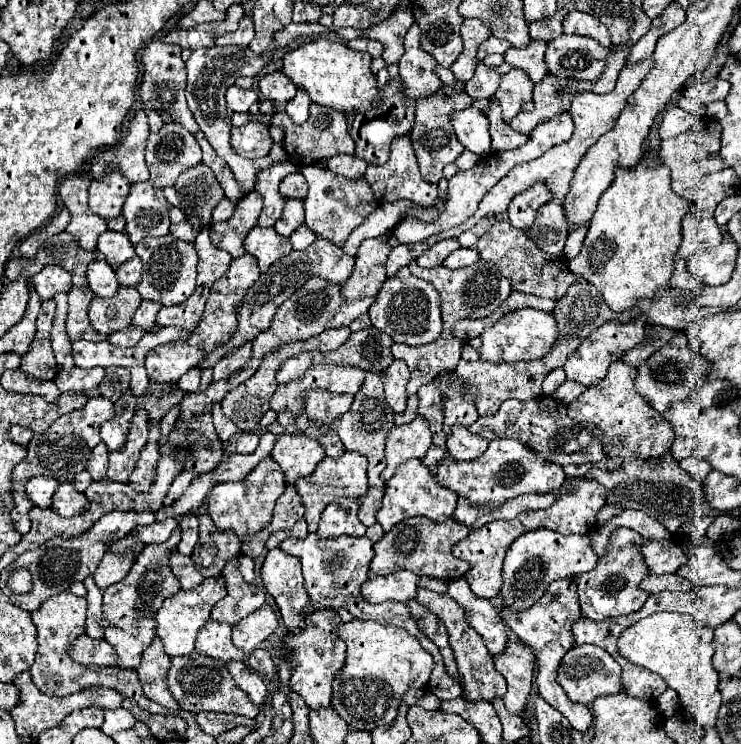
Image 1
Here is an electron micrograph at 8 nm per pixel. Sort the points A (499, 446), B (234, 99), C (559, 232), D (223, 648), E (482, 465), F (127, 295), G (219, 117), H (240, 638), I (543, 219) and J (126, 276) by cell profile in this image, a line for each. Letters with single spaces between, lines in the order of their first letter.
A E
B
C I
D
F
G
H
J

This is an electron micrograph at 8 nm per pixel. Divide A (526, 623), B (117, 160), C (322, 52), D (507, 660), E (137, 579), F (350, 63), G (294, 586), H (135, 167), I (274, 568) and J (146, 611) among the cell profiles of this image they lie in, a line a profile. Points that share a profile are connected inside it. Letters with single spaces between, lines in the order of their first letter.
A
B H
C F
D
E J
G I

